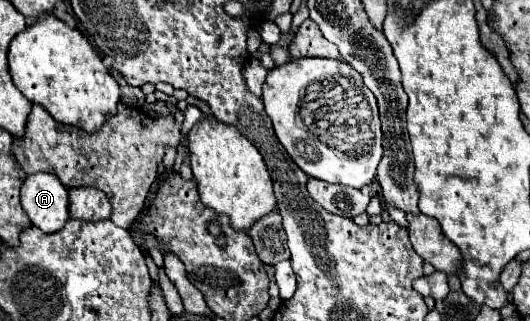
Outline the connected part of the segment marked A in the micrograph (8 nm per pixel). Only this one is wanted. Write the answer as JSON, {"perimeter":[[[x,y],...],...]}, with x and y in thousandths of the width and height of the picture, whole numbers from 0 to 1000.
{"perimeter":[[[89,536],[47,555],[40,579],[40,642],[55,685],[81,723],[115,717],[130,679],[126,586]]]}

